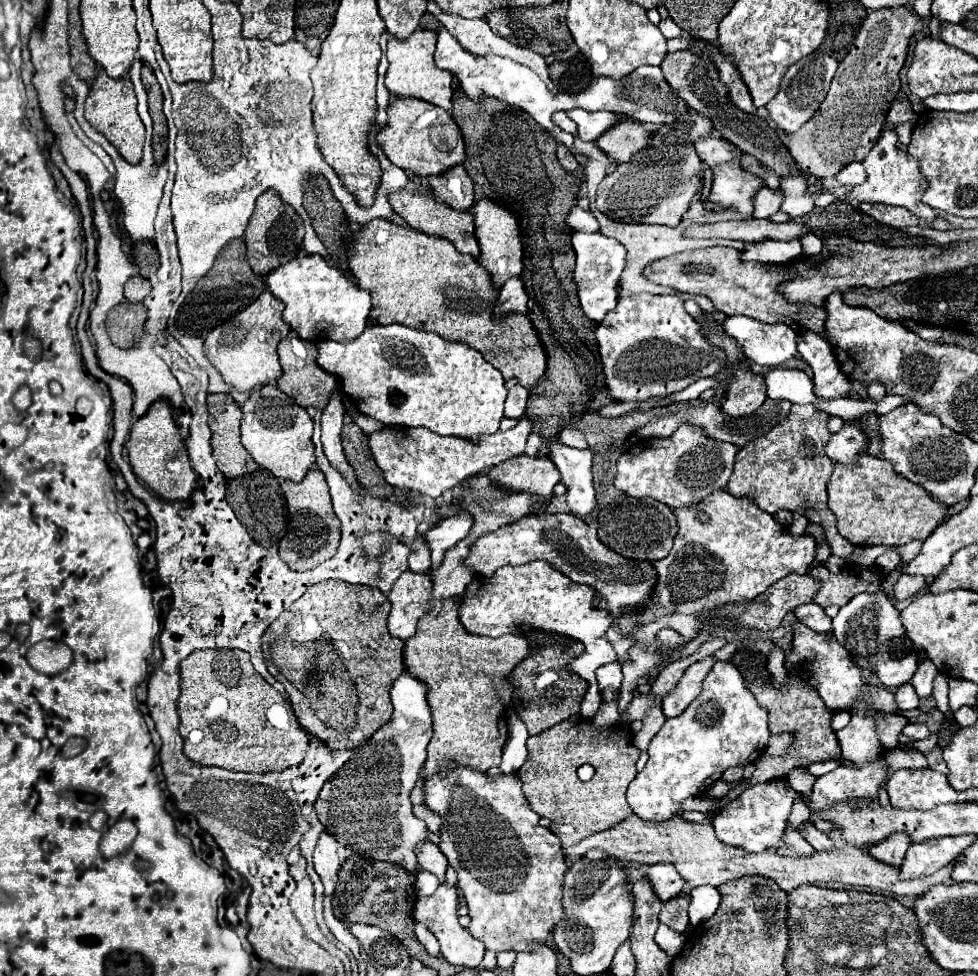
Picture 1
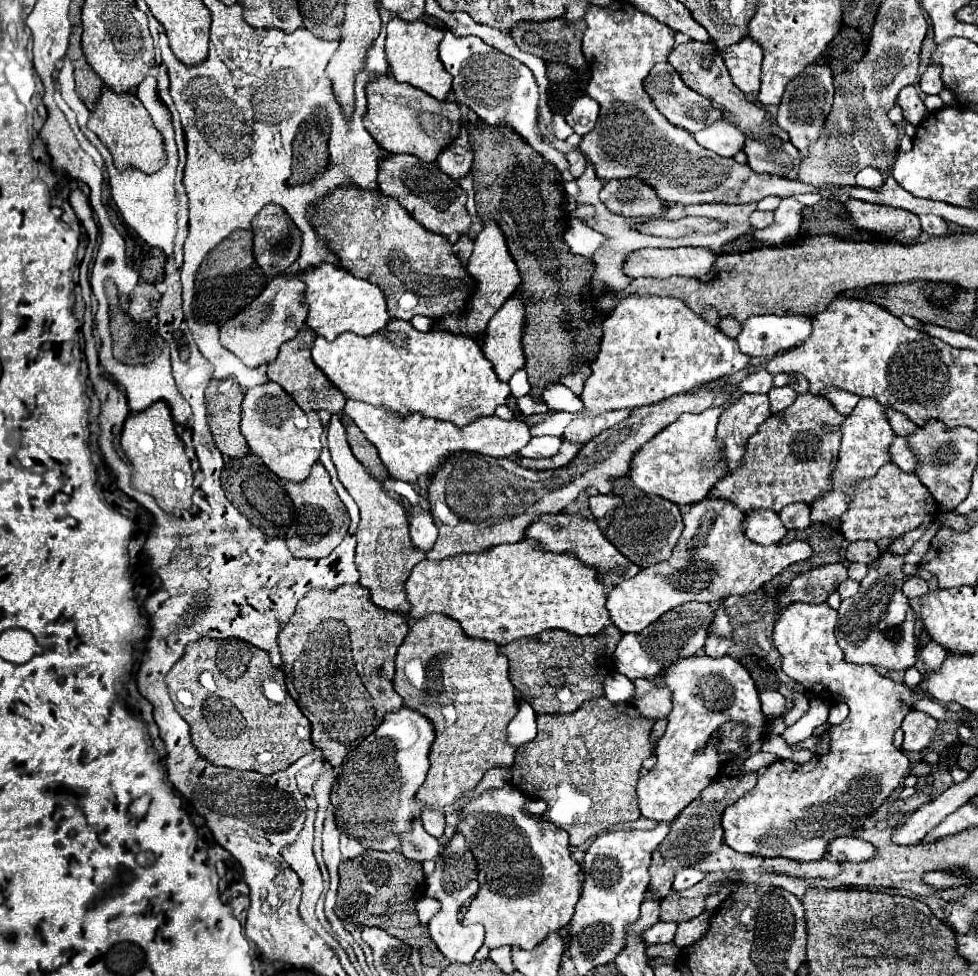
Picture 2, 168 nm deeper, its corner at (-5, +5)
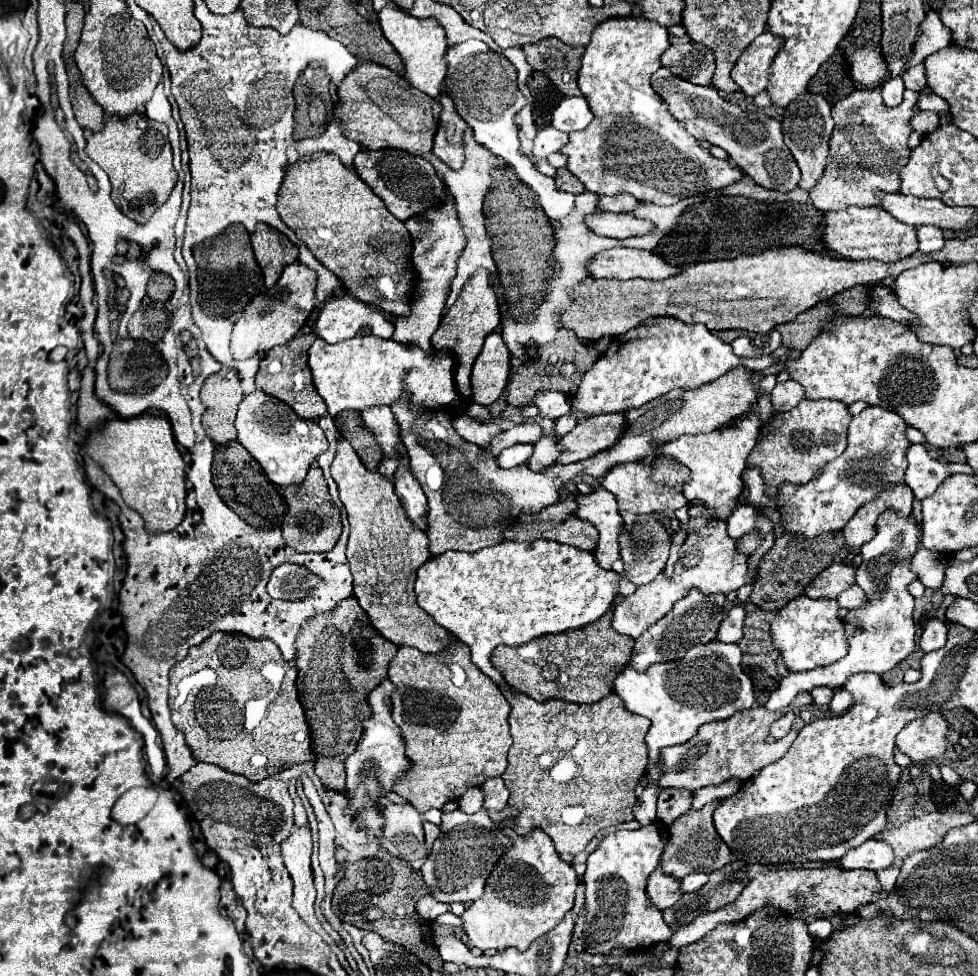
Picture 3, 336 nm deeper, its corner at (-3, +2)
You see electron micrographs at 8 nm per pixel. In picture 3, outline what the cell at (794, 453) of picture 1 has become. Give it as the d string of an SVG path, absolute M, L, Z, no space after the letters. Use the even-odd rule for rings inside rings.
M802 400L794 410L774 414L760 430L758 442L748 456L748 466L758 466L762 476L768 480L768 490L776 490L784 482L806 484L820 472L828 462L838 458L846 450L846 434L852 414L844 402L836 400Z

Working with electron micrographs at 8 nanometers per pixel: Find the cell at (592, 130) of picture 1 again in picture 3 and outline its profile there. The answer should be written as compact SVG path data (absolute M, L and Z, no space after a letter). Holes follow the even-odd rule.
M568 96L552 110L550 124L562 132L574 132L574 130L584 130L592 122L592 118L594 116L588 108L586 98Z

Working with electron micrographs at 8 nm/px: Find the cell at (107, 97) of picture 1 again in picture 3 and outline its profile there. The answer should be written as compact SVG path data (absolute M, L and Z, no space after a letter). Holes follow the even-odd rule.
M132 114L128 118L108 116L102 132L88 138L86 154L108 174L116 206L138 224L146 224L148 218L168 200L178 180L172 166L168 126L152 120L148 122L142 114Z

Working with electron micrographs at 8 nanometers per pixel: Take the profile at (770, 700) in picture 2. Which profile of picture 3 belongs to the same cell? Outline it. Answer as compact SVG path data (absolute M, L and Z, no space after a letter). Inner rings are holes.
M886 510L880 514L876 522L874 538L860 548L862 564L856 568L856 584L866 592L866 604L858 610L852 610L844 618L846 634L850 650L848 654L824 668L808 670L808 672L788 672L776 692L772 692L770 700L766 702L768 710L780 710L790 706L798 692L808 692L814 686L828 686L828 688L842 688L844 682L858 672L872 672L882 676L884 672L892 670L900 664L908 654L914 652L916 646L916 626L912 620L914 598L908 592L910 582L918 576L910 570L910 560L914 558L920 542L920 526L916 524L914 516L900 516L894 510Z

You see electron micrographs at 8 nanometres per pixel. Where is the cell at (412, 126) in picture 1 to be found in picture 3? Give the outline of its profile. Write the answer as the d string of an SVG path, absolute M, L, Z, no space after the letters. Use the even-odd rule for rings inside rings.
M360 62L360 66L342 80L334 98L334 116L340 120L342 134L360 146L368 150L398 148L418 156L432 152L442 106L438 100L408 86L408 82L392 70L374 62Z

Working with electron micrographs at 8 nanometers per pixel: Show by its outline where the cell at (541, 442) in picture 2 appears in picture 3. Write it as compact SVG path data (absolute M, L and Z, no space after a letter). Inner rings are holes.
M516 444L516 446L502 450L500 456L496 458L496 462L500 462L500 466L504 466L504 468L514 468L518 464L526 464L528 458L532 456L532 452L534 452L534 448L530 444Z

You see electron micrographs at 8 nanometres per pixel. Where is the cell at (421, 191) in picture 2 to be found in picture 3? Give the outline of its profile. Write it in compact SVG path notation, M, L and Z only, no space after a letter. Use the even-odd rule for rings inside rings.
M386 148L386 150L360 150L354 156L354 172L372 188L372 192L384 200L384 206L398 218L398 220L406 220L422 210L428 210L432 206L438 206L444 200L444 182L442 178L438 178L434 166L424 160L422 156L412 156L410 152L402 152L402 150L394 150L394 148Z

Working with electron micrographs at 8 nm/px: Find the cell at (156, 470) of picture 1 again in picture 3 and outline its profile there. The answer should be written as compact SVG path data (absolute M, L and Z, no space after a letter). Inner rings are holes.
M140 416L130 420L106 420L96 432L88 434L82 448L112 478L112 482L116 482L124 502L144 518L148 532L170 532L184 520L186 464L166 418Z

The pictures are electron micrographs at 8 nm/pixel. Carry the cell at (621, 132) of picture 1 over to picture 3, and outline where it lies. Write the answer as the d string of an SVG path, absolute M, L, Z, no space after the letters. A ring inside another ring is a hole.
M610 18L596 26L578 74L578 86L588 100L594 120L584 130L568 134L568 144L560 148L560 154L568 156L566 168L586 186L586 190L610 196L628 192L636 200L670 206L688 196L720 190L742 178L738 166L728 160L718 160L706 148L702 148L696 138L692 138L686 128L668 112L666 102L652 90L650 76L660 68L660 54L668 46L668 30L642 18Z

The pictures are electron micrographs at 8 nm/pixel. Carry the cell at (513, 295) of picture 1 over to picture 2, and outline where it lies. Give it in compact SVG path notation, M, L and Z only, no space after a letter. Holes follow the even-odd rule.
M512 293L486 327L482 351L502 381L508 381L516 369L524 367L522 323L526 323L526 309L522 307L522 299Z

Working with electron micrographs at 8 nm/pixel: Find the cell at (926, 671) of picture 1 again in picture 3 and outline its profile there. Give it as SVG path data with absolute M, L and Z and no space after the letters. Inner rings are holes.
M938 616L930 618L926 624L924 624L924 634L920 638L920 648L924 652L930 652L930 650L938 650L946 644L946 632L948 632L948 626L944 624L944 620L940 620Z

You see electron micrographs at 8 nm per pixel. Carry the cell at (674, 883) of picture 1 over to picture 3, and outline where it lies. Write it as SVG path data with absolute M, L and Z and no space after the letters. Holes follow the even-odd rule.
M688 874L682 878L682 892L698 892L708 882L708 874Z

